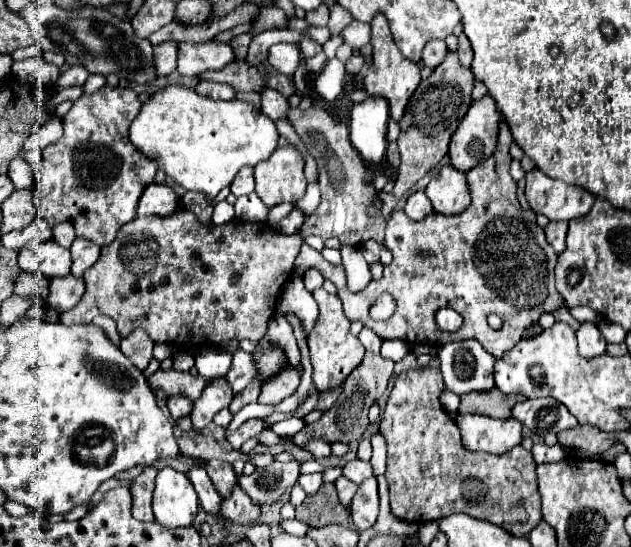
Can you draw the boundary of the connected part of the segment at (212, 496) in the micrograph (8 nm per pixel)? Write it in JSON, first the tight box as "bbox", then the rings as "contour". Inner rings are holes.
{"bbox":[185,464,221,518],"contour":[[[193,464],[185,474],[187,474],[187,478],[191,480],[191,484],[193,484],[195,492],[197,492],[199,504],[203,506],[203,510],[209,512],[209,514],[213,514],[213,516],[217,516],[217,518],[221,518],[221,514],[219,514],[221,496],[219,496],[219,492],[213,488],[213,484],[211,484],[207,472],[205,472],[205,466]]]}

